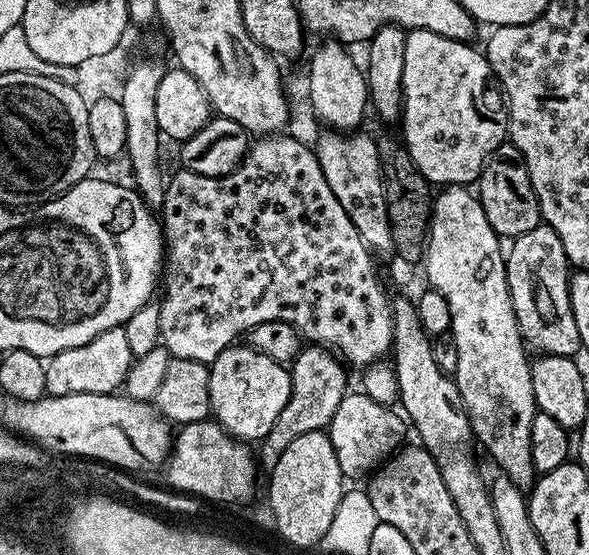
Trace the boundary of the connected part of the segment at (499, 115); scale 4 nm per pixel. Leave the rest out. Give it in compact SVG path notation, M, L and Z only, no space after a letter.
M411 30L408 32L408 37L406 38L406 54L404 55L402 61L402 98L404 101L402 102L402 106L400 107L400 119L398 121L399 127L404 127L404 132L402 131L402 143L405 148L408 149L408 153L410 154L410 158L414 162L414 166L418 166L418 170L425 176L428 180L429 184L433 186L472 186L479 181L480 172L484 168L484 163L491 156L496 153L496 147L499 144L505 143L507 134L508 134L508 105L504 98L504 89L500 86L500 81L496 79L496 75L494 74L494 70L490 66L490 62L488 61L487 55L483 51L480 52L476 48L471 48L473 45L471 43L455 40L454 38L442 38L442 34L434 34L434 30Z

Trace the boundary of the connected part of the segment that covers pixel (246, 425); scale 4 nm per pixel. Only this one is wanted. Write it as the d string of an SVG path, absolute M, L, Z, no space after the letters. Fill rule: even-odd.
M247 346L227 348L210 365L211 415L224 431L237 440L263 441L264 436L270 434L278 414L282 414L282 406L286 406L290 398L291 385L291 371L274 362L274 358L266 358L266 354Z

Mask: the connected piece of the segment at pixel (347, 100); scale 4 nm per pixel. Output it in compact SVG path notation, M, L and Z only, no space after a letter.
M335 38L325 39L325 44L316 48L312 61L308 64L308 100L316 111L316 116L324 124L329 124L332 130L356 130L364 120L364 111L370 108L368 98L368 78L363 67L356 65L356 60L351 56L349 49Z

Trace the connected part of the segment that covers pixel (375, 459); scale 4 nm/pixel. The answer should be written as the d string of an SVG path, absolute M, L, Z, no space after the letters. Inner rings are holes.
M350 392L339 403L331 420L328 433L335 448L341 472L347 478L367 477L374 472L393 452L399 449L406 430L407 421L395 409L380 404L363 392Z

